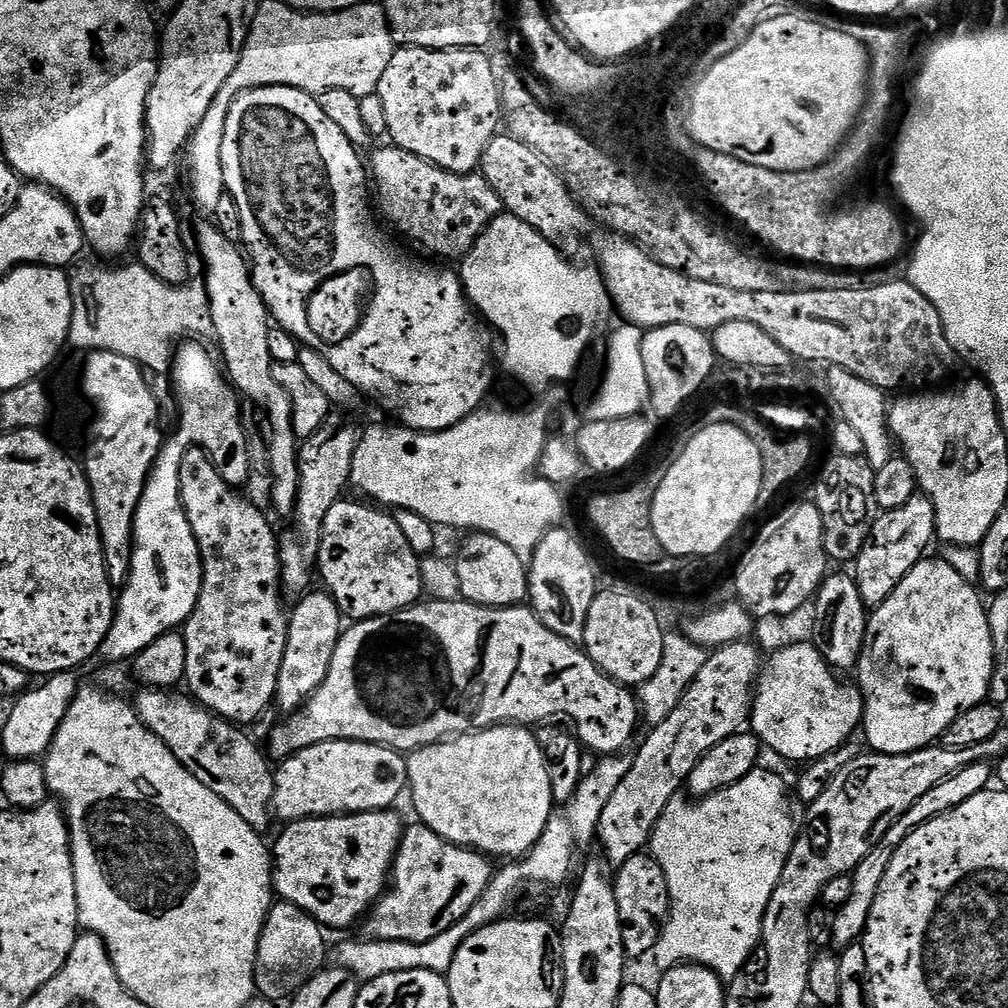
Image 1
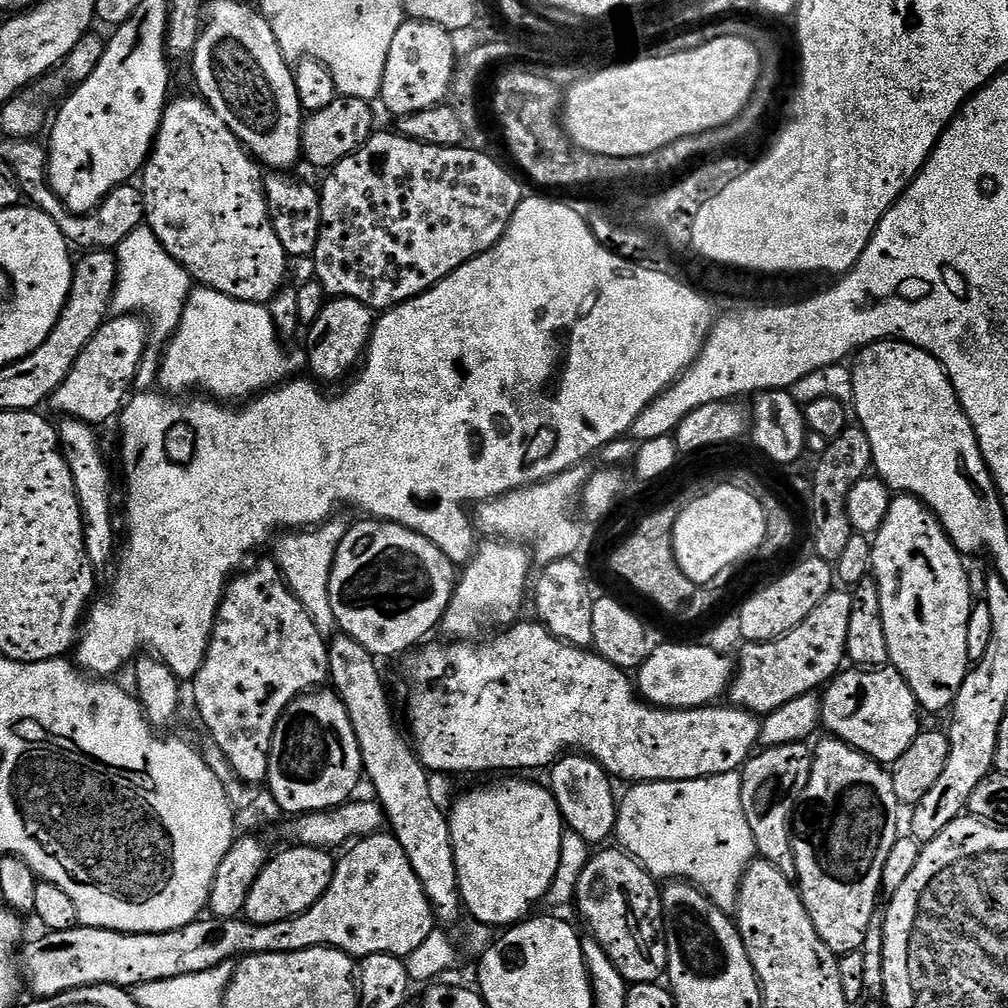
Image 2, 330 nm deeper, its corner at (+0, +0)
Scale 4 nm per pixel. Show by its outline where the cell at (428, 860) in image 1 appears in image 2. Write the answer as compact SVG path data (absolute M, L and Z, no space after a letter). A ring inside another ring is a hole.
M377 834L355 841L344 854L344 857L336 860L332 881L322 898L318 898L318 902L314 902L314 906L300 916L273 924L255 924L246 918L201 918L169 932L115 932L83 926L61 932L45 931L44 936L38 937L33 944L23 945L23 979L27 987L28 984L32 987L33 997L47 998L95 984L115 984L118 988L132 990L146 982L178 978L182 974L202 974L202 970L211 970L213 966L245 956L282 954L307 948L336 948L353 958L370 954L411 957L412 952L430 938L434 930L434 917L432 903L428 901L422 882L418 882L418 874L414 874L414 866L410 866L410 858L406 858L406 850L402 850L395 836Z

